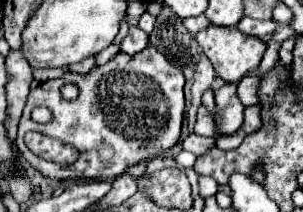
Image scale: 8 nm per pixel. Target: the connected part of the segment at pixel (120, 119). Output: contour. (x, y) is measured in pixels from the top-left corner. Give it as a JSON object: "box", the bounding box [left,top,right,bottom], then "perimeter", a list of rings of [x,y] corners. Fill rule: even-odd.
{"box":[18,45,184,181],"perimeter":[[[148,45],[138,55],[126,55],[120,51],[112,61],[102,67],[94,67],[86,75],[64,73],[60,79],[44,81],[36,89],[30,89],[18,125],[18,149],[34,169],[58,181],[112,179],[122,175],[140,159],[168,151],[180,139],[182,113],[184,73],[166,57],[162,57],[162,53],[158,53],[152,45]],[[64,83],[76,83],[80,87],[76,101],[64,101],[60,97],[60,87]],[[34,107],[48,107],[52,111],[52,119],[48,123],[34,123],[30,119],[30,111]],[[28,131],[38,131],[76,147],[80,151],[78,159],[70,165],[58,165],[40,159],[24,143],[24,135]]]}

